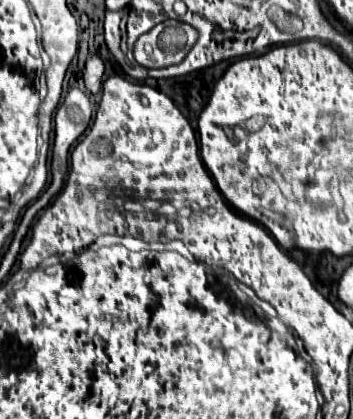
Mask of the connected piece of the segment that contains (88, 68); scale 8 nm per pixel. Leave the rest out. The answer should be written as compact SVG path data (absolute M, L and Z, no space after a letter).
M91 55L85 65L85 87L97 95L101 89L101 77L103 77L103 61L99 55Z

